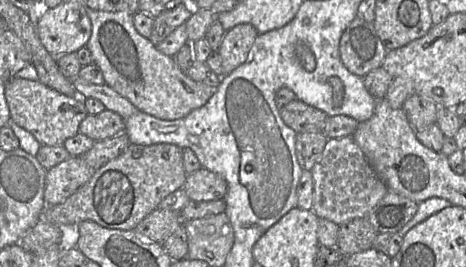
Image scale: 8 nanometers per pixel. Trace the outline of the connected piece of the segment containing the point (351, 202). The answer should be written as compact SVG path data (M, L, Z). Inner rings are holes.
M352 137L329 139L310 172L314 184L313 212L337 225L366 217L389 192Z

